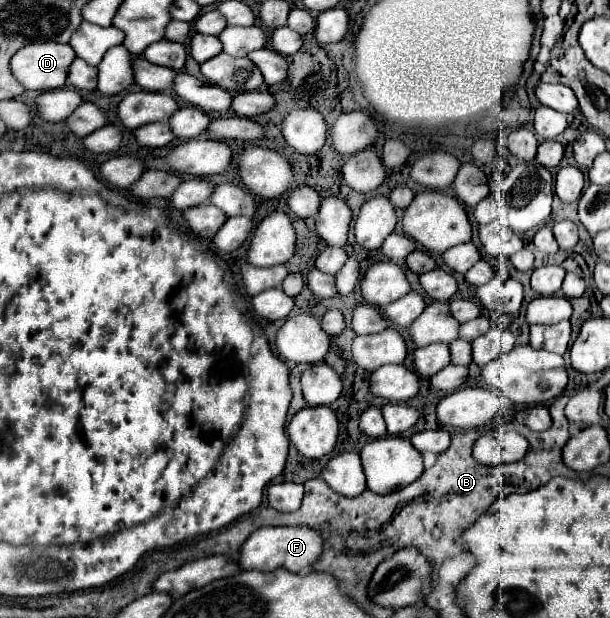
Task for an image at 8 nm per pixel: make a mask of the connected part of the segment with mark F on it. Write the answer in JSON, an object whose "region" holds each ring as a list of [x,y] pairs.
{"region":[[[264,527],[254,531],[246,539],[246,543],[240,549],[238,563],[246,569],[258,569],[258,571],[274,571],[278,567],[284,567],[292,573],[300,573],[302,569],[312,567],[318,557],[322,555],[322,535],[320,531],[314,531],[312,527]]]}

